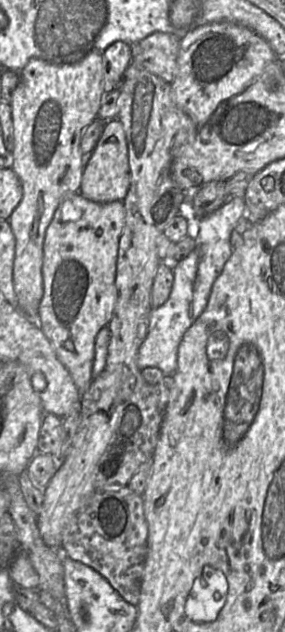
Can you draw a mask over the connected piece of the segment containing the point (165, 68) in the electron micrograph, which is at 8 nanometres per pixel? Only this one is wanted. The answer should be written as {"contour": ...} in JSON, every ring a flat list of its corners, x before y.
{"contour":[[154,32,130,45,131,62,171,83,177,72,180,39,172,33]]}

